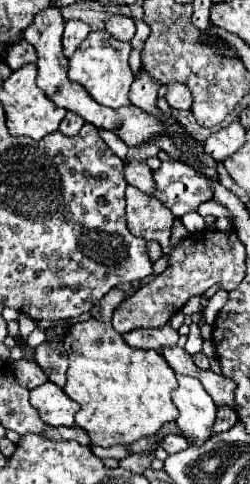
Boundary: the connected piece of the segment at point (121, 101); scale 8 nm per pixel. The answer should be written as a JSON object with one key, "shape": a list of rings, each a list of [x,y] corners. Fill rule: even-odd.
{"shape":[[[91,31],[87,39],[81,43],[81,47],[75,51],[75,55],[69,57],[69,79],[77,81],[87,89],[87,93],[101,105],[119,109],[131,105],[129,101],[129,87],[133,83],[133,71],[129,67],[129,53],[131,43],[119,41],[115,37],[109,37],[107,31]]]}

